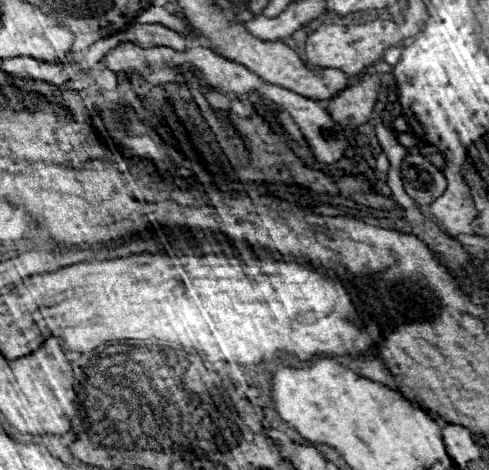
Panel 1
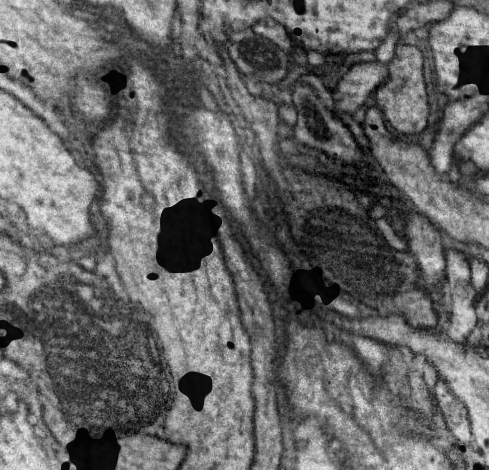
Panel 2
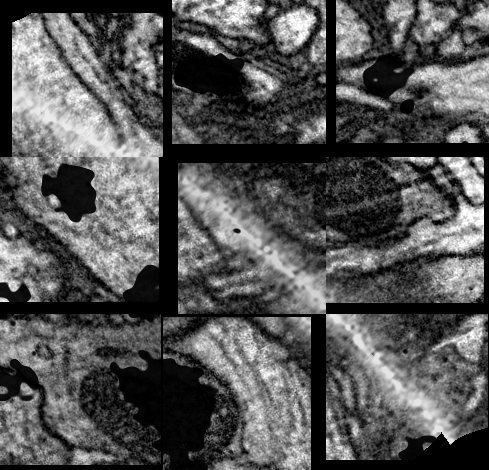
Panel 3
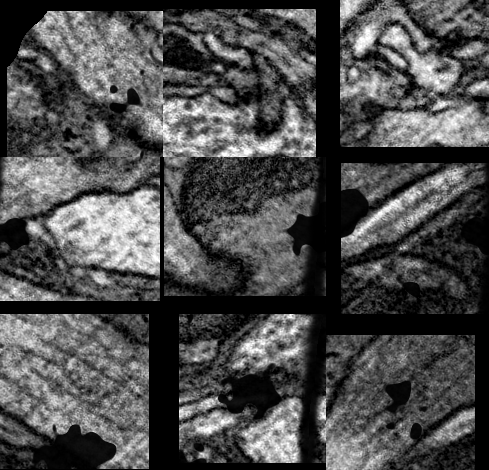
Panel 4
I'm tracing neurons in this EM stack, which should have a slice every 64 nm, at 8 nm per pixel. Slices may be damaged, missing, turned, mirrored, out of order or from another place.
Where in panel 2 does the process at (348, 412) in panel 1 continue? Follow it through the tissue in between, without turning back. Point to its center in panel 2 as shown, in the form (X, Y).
(14, 155)

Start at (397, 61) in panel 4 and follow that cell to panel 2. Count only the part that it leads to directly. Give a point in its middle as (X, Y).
(480, 272)

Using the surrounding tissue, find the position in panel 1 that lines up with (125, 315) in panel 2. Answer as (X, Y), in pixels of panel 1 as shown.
(195, 369)

